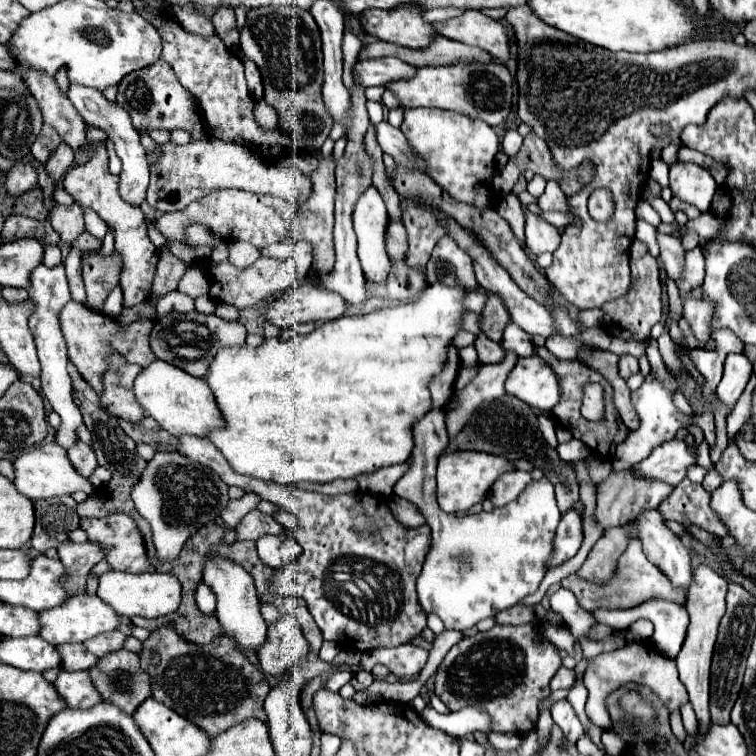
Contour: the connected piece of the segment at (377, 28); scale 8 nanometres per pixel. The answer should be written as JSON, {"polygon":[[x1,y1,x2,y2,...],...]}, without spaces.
{"polygon":[[414,5,398,7,392,11,366,9,362,13,362,29,380,41,398,43,412,49,430,45,430,37,436,35,432,25,422,19,422,11]]}

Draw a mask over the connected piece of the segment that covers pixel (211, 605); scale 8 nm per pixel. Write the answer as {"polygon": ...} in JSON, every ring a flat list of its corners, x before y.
{"polygon":[[206,583,198,585,198,589,196,589,196,603,198,603,198,609,204,615,214,615,214,611,216,611,216,597,214,597,212,589]]}

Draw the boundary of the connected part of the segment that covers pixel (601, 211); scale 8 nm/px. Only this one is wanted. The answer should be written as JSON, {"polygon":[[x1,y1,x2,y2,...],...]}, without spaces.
{"polygon":[[596,189,588,199,588,211,596,221,608,221,614,211,612,195,606,189]]}

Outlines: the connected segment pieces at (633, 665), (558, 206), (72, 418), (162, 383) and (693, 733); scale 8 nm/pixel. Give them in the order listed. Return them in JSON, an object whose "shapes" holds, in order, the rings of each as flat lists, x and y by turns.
{"shapes":[[[632,643,632,645,626,645,612,653,602,653,598,657,594,657,584,673,584,685,588,689,586,715,594,725,598,725,602,729,610,727,610,715,606,713,606,697,610,691,618,689,624,683,644,683,646,687,654,689,670,711,680,709,688,701,688,693,686,693,686,687,678,679,678,669,674,665,674,659,654,653,654,647,650,647,646,643]],[[548,179,546,181,546,191,538,199,538,207,542,211,568,211,566,197,564,197,558,181,554,181,554,179]],[[38,265,38,269,34,269,32,273,32,281,30,281,30,289,28,295,34,299,36,303,36,311,30,317,30,331,34,335,36,341,36,349,38,349,38,359,42,365,42,393,44,399,48,399,48,403,52,405,52,409,60,415,62,423,54,433,54,443,58,443,62,449,72,449,78,443,78,435,76,429,84,423,82,421,82,413,78,409,78,405,74,403,74,391,72,391,72,379,68,375,68,355,66,355,66,343,62,339,62,331,58,327,58,311,62,309,62,305,66,305,66,301,70,301,70,291,68,291,68,281,66,281,66,273,64,273,64,265,56,265,56,267,46,267,46,265]],[[156,359,138,373,138,377,134,379,134,395,146,415,154,417,170,435,190,433,206,437,210,429,222,425,222,417,218,417,218,407,214,405,214,395,210,393,206,381,192,377,166,361]],[[686,703,680,711,682,711,682,722,686,733,690,737,696,737,698,735,698,721,696,715,694,715,694,711,692,711,691,703]]]}

